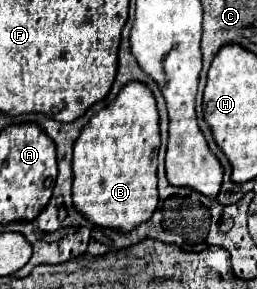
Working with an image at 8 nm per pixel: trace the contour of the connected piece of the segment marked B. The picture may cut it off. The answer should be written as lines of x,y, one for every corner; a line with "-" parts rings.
141,82
127,84
115,102
97,112
85,126
73,148
73,206
95,226
131,232
147,222
159,204
157,194
157,152
159,152
159,114
151,90

